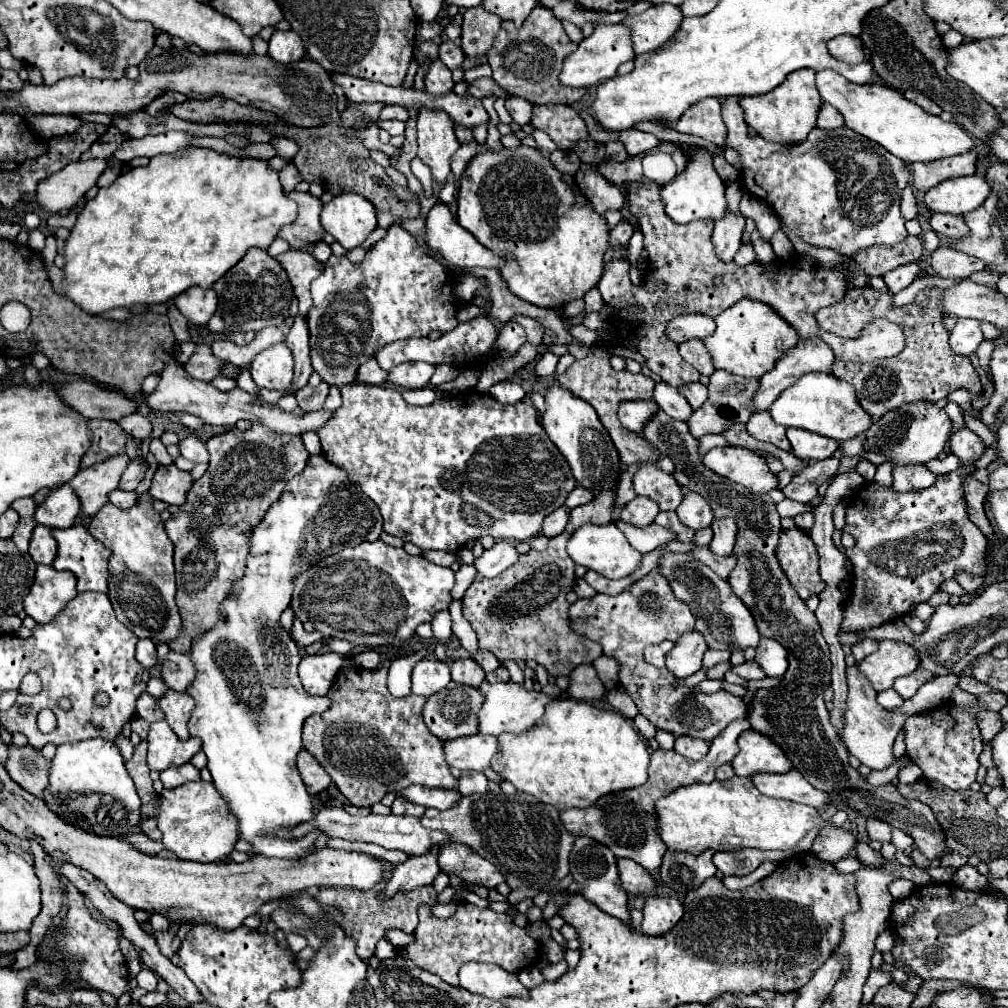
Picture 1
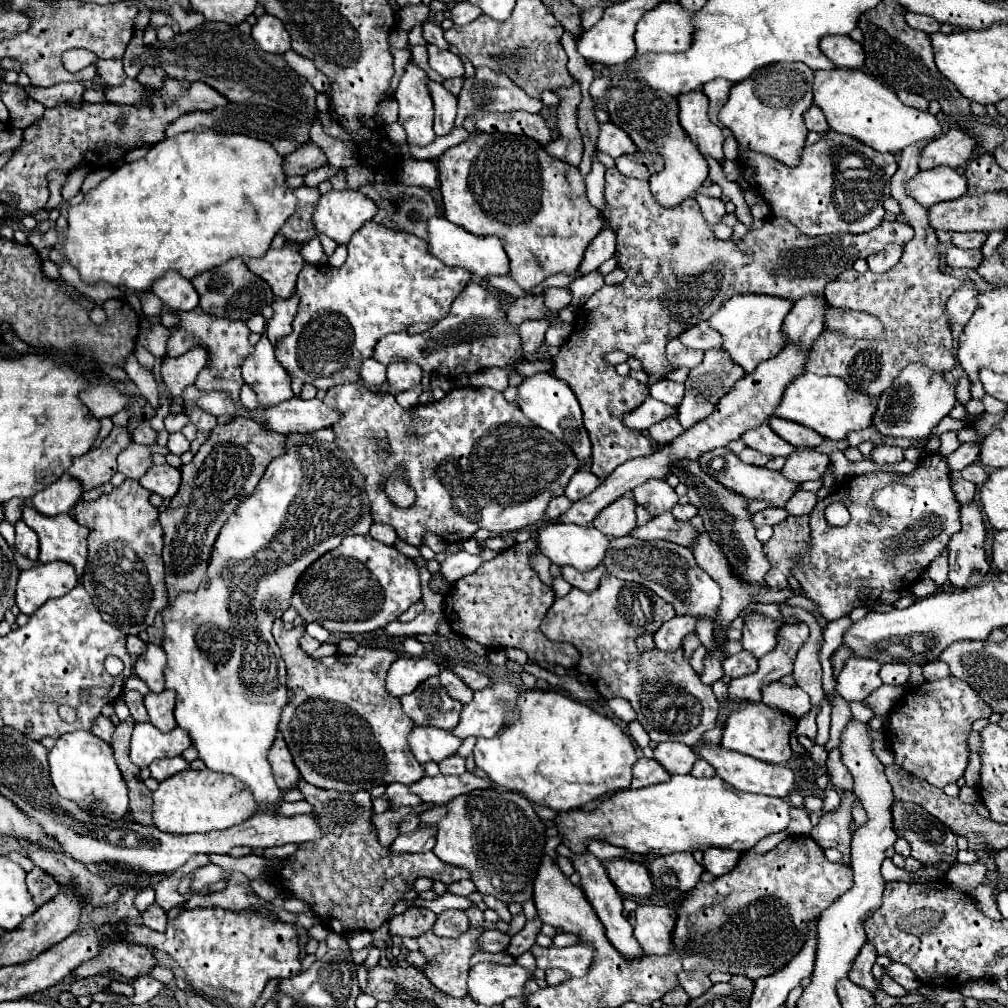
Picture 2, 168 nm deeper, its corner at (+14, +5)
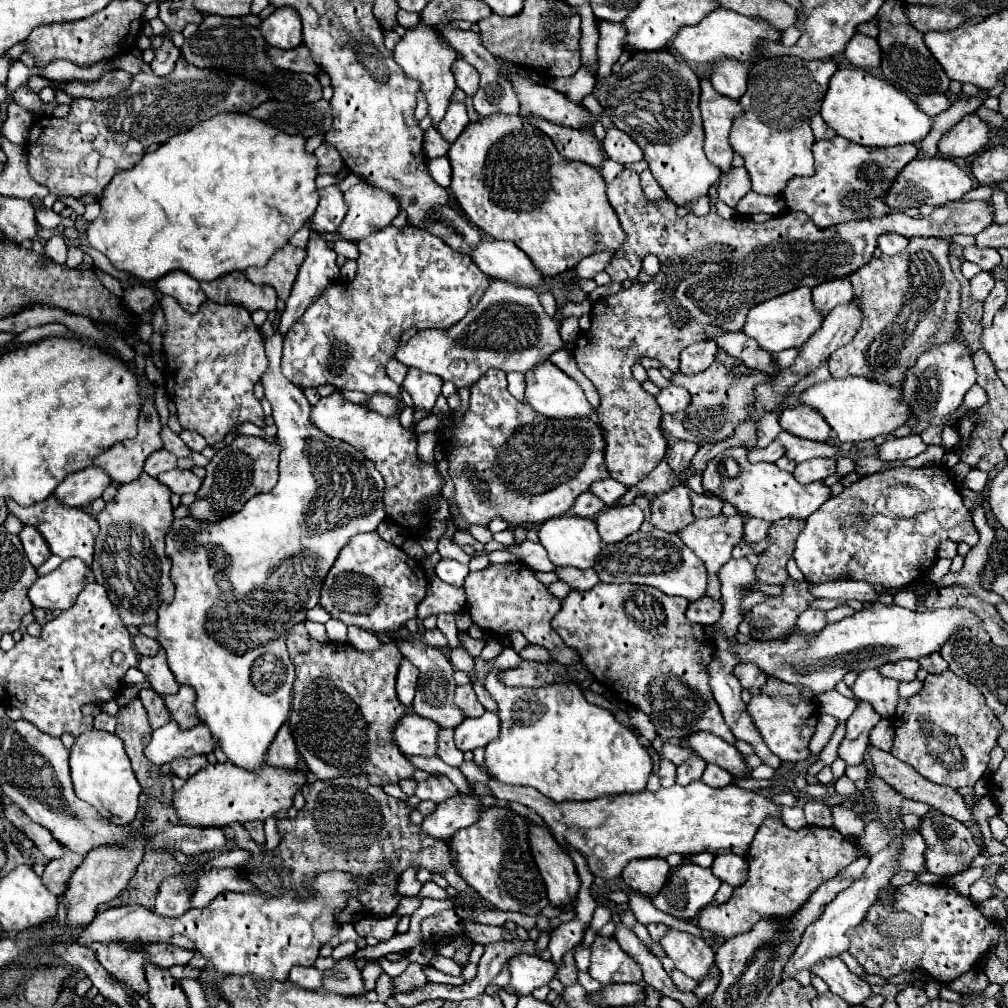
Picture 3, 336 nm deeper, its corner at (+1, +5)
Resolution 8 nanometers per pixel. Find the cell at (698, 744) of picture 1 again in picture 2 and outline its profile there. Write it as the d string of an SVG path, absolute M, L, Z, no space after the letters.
M663 742L655 748L655 760L669 774L689 774L697 756L689 746L681 742Z

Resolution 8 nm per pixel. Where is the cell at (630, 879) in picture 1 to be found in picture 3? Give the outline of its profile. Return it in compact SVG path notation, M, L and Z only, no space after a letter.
M642 858L642 860L632 860L624 872L622 878L624 882L644 894L658 894L658 888L666 882L666 876L670 872L670 866L664 858Z

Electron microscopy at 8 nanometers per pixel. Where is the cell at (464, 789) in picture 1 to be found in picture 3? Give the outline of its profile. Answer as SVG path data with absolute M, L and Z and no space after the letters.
M442 730L440 744L438 744L438 756L440 756L448 766L460 768L460 764L464 762L464 752L454 746L454 738L452 738L452 736L454 736L454 730Z

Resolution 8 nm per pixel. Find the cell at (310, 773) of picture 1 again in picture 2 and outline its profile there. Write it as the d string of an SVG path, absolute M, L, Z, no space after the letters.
M277 734L275 742L273 742L273 748L269 750L267 760L271 764L273 776L275 776L277 786L281 790L289 790L289 788L297 786L297 782L301 780L301 774L299 774L297 766L293 764L293 758L291 758L291 754L287 750L287 744L285 744L281 734Z

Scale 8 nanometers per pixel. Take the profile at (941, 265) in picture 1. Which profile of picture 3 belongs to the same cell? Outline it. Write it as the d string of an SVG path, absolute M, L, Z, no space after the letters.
M968 246L964 248L964 260L978 264L982 270L992 272L998 264L1000 264L1000 254L992 248L976 248L976 246Z

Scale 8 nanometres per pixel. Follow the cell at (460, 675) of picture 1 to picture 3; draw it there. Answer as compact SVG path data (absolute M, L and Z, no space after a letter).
M470 684L456 686L456 704L458 704L458 708L462 708L462 712L468 718L482 716L482 712L484 712L484 706L478 702L478 698L476 698L476 694L474 694Z

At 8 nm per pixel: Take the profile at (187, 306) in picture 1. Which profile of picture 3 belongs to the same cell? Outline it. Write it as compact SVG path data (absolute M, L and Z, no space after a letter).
M174 270L174 272L168 272L166 276L162 276L162 280L156 282L156 288L162 294L176 298L178 304L186 312L198 312L202 302L206 300L206 294L202 292L198 280L194 280L190 274L182 272L182 270Z

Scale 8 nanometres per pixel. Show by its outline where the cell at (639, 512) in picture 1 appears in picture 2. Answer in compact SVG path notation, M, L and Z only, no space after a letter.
M623 496L617 502L609 504L601 514L597 514L593 526L609 538L631 534L635 528L635 506L635 500Z

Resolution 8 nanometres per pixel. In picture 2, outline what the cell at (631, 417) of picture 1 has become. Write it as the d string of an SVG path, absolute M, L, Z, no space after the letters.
M651 396L641 404L641 408L635 408L631 414L627 414L623 420L629 428L645 432L653 424L665 420L665 416L677 416L677 408L661 404L659 400L653 400Z

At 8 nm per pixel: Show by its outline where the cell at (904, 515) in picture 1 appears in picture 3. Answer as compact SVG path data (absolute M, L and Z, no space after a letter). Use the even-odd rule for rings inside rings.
M938 464L926 468L892 468L860 478L806 518L806 526L800 532L794 550L798 568L812 584L840 578L884 584L886 588L904 588L912 584L936 562L938 546L944 540L966 542L970 546L978 544L978 532L972 524L970 510L966 508L958 486L950 480L950 472ZM886 488L890 488L886 492L886 508L896 518L886 518L885 513L877 510L877 502L883 504L878 498Z

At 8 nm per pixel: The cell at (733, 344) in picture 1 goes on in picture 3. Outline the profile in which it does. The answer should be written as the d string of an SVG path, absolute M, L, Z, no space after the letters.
M796 288L794 292L770 298L766 302L756 304L750 308L742 332L750 338L754 338L766 352L776 354L786 348L800 348L822 324L822 318L816 316L812 308L812 296L810 288Z

